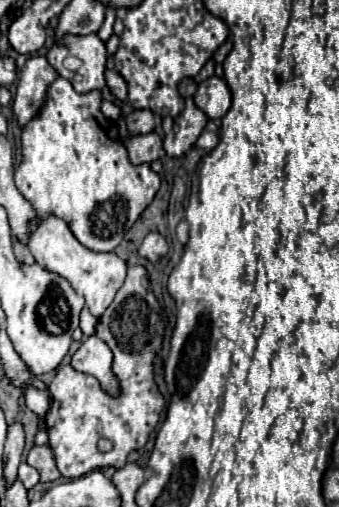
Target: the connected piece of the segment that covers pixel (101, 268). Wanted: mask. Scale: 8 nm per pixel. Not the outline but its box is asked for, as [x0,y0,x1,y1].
[28,216,128,318]

